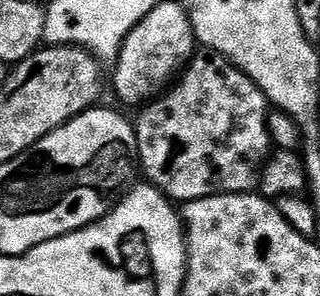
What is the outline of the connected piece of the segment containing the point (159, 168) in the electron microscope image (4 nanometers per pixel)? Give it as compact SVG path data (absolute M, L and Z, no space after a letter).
M213 52L195 53L177 81L142 112L136 118L136 158L141 173L142 170L146 173L145 181L149 185L157 186L175 203L185 204L217 194L248 194L259 185L260 171L272 150L267 126L268 103L254 81L224 56Z

